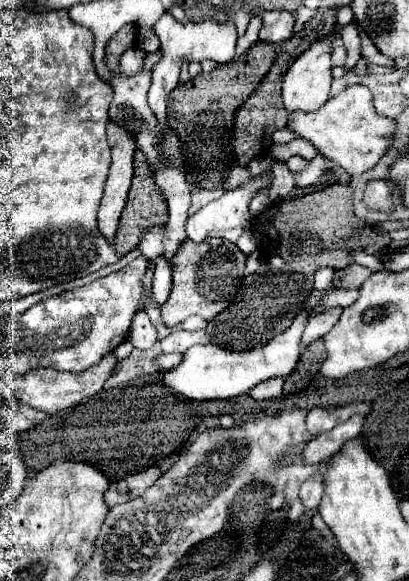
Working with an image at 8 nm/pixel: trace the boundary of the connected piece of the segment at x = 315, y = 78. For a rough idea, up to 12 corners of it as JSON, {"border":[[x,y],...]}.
{"border":[[333,37],[289,67],[281,101],[287,113],[311,113],[329,99]]}

